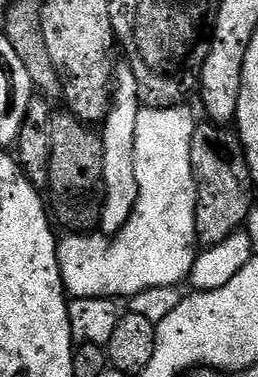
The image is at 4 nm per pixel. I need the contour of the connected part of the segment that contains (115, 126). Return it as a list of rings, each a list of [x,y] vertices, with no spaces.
[[[121,62],[116,65],[115,68],[115,83],[111,89],[111,95],[109,98],[109,110],[108,114],[101,124],[100,138],[101,145],[103,146],[103,174],[101,175],[102,187],[101,187],[101,219],[99,221],[100,231],[107,233],[107,236],[114,236],[121,232],[123,226],[130,220],[130,216],[133,213],[135,202],[138,201],[138,182],[136,181],[135,175],[135,129],[136,123],[138,122],[138,115],[141,112],[143,105],[141,103],[141,87],[139,82],[135,78],[135,74],[129,69],[129,65]]]

